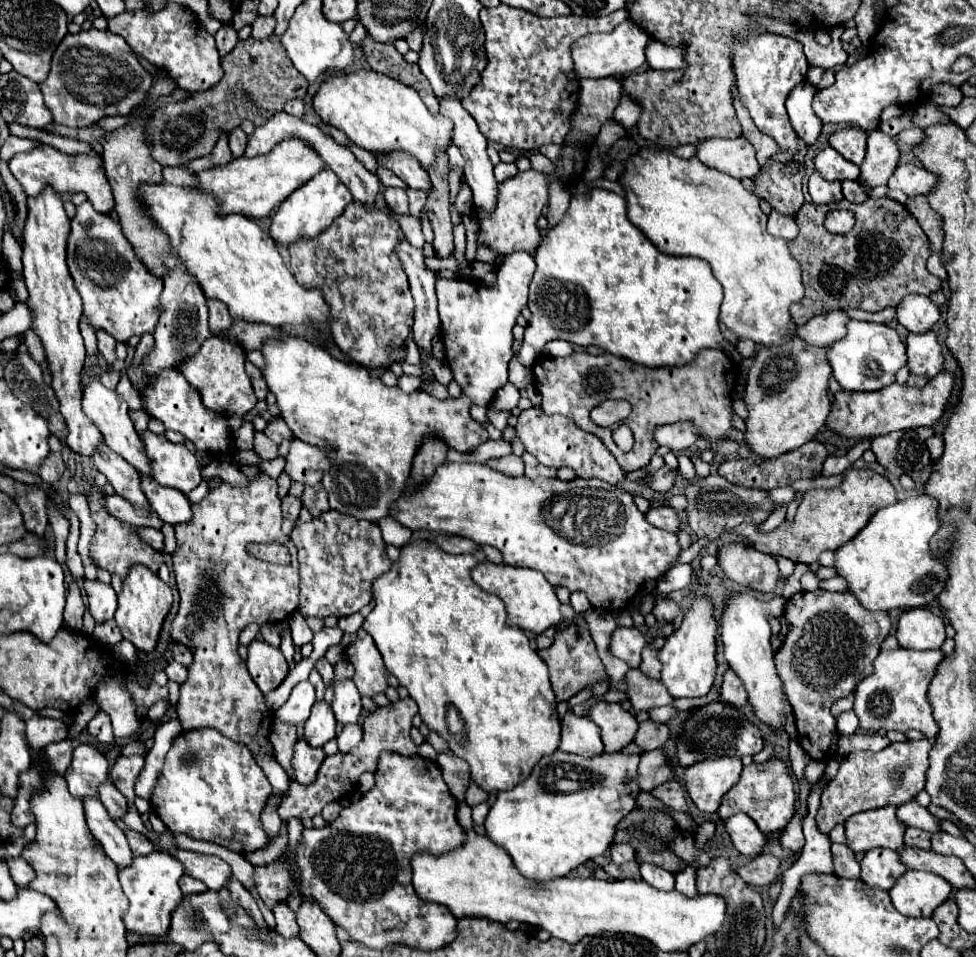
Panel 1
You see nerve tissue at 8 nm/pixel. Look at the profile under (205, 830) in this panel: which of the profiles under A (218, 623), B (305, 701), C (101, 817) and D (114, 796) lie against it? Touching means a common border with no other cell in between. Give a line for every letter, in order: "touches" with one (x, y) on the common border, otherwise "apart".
A: touches (223, 735)
B: apart
C: apart
D: apart

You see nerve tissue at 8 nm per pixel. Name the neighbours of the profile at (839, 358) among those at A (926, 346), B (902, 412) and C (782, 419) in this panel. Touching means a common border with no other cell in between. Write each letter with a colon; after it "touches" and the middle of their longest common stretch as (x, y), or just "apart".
A: touches (905, 353)
B: touches (869, 391)
C: touches (829, 361)

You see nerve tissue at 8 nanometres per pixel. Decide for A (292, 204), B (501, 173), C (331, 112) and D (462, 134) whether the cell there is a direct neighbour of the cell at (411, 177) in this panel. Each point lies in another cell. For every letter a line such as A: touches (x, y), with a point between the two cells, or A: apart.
A: apart
B: apart
C: touches (409, 155)
D: apart

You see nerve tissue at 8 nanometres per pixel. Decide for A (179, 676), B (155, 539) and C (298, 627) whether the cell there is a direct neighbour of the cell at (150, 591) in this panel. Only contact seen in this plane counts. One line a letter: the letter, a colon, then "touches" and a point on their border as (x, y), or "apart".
A: apart
B: apart
C: apart

